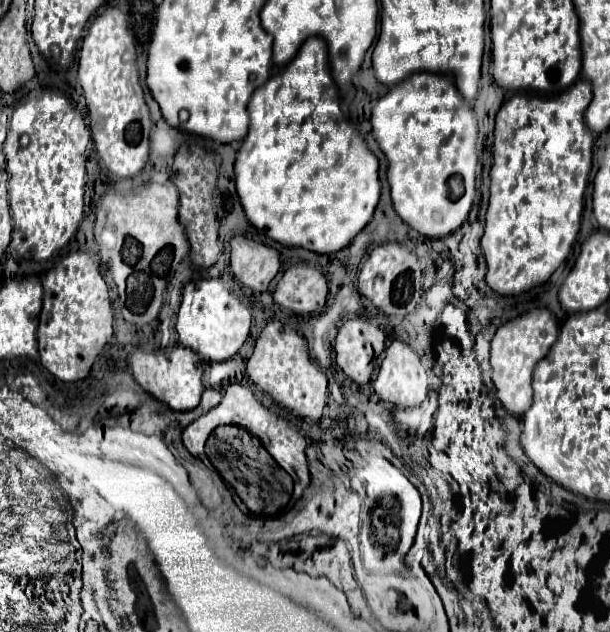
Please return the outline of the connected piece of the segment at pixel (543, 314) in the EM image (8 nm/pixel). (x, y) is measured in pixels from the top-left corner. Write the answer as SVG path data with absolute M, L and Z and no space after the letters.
M536 308L520 318L514 318L500 326L492 338L492 352L490 352L490 364L492 364L492 382L496 388L496 396L502 402L502 406L516 418L524 416L528 406L532 404L532 372L538 360L546 356L550 346L554 344L558 336L558 320L552 316L546 308Z

